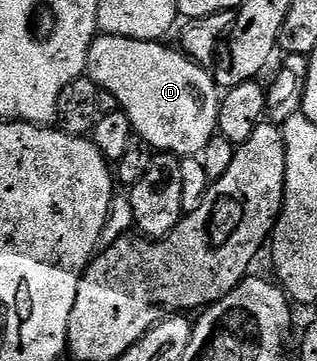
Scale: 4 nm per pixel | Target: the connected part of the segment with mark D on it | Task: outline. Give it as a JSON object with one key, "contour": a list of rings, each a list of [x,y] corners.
{"contour":[[[100,34],[89,49],[90,78],[100,89],[113,93],[120,108],[127,114],[134,134],[139,135],[148,148],[159,153],[180,157],[199,157],[203,150],[216,138],[219,129],[219,105],[221,88],[208,68],[194,63],[182,50],[166,47],[163,41],[150,43],[129,37]]]}

